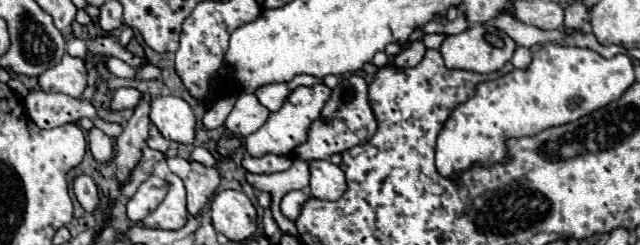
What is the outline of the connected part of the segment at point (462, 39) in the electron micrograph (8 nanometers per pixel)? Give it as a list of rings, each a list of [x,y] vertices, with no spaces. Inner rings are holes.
[[[470,25],[466,31],[458,35],[446,35],[446,39],[440,45],[440,53],[448,69],[466,69],[476,73],[498,71],[506,61],[512,59],[514,49],[516,49],[516,43],[504,31],[492,25]]]

